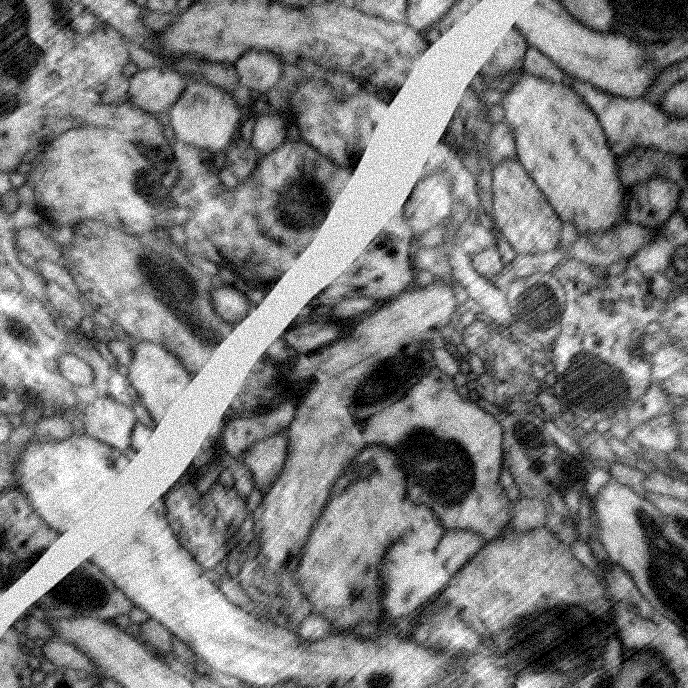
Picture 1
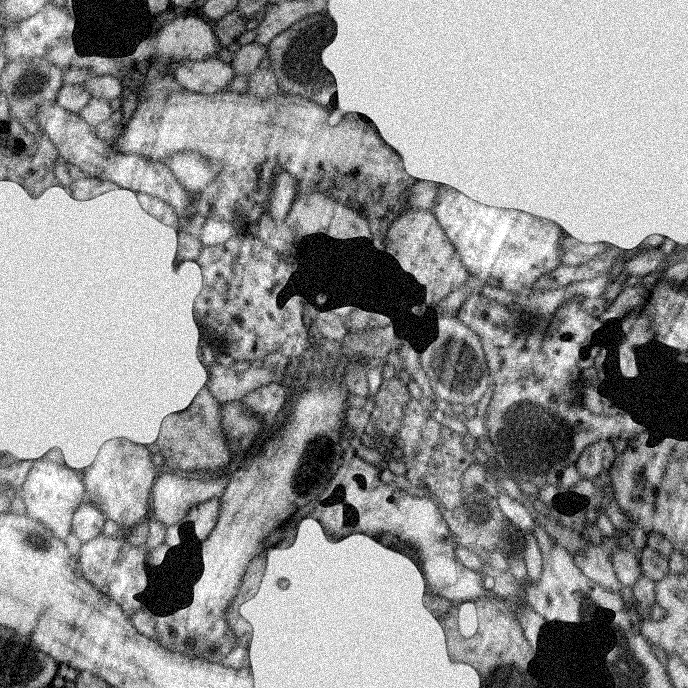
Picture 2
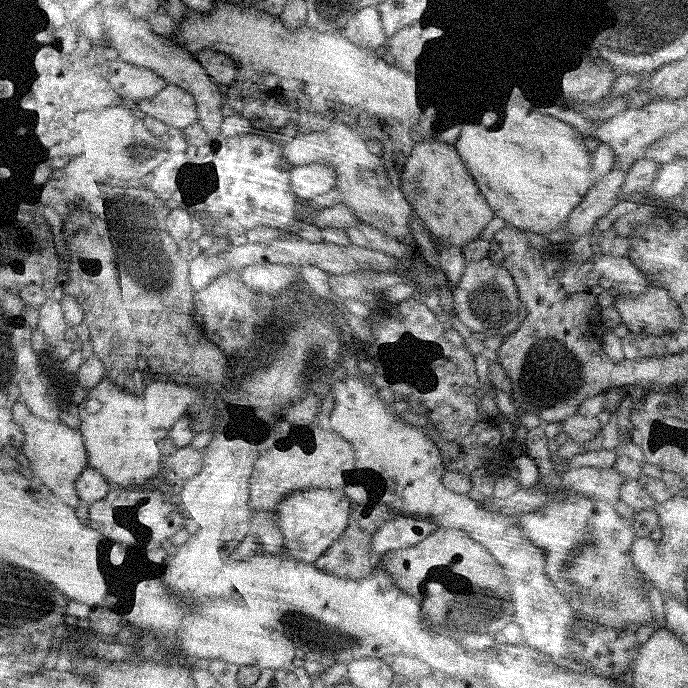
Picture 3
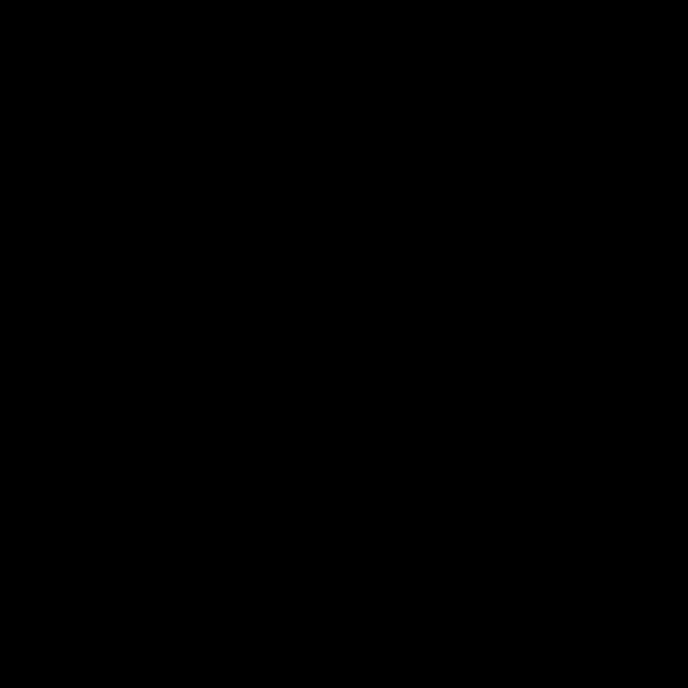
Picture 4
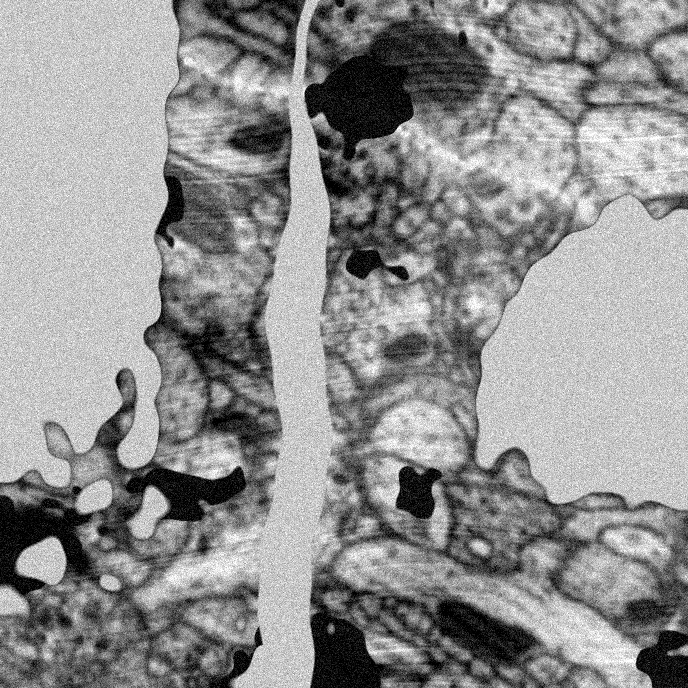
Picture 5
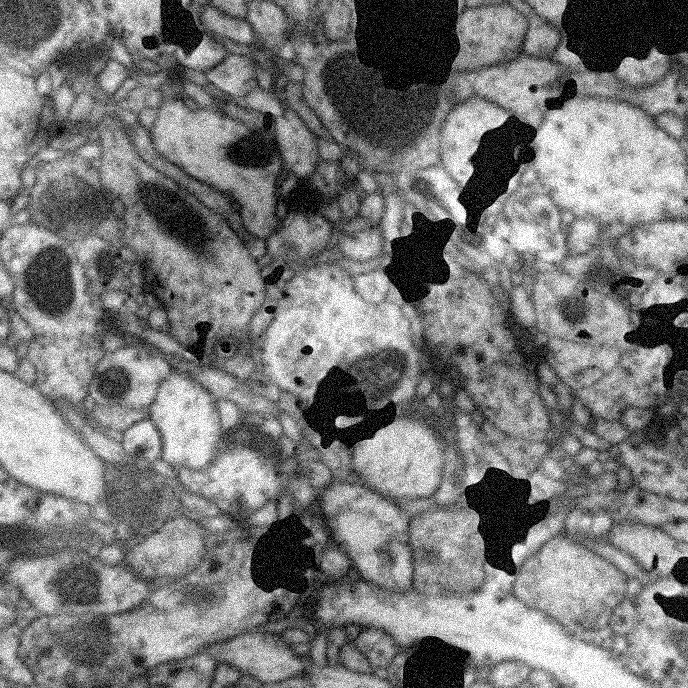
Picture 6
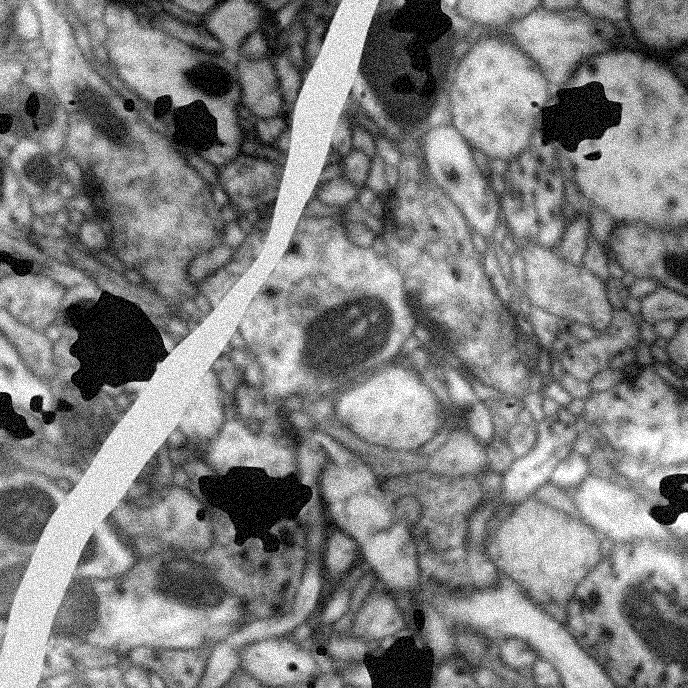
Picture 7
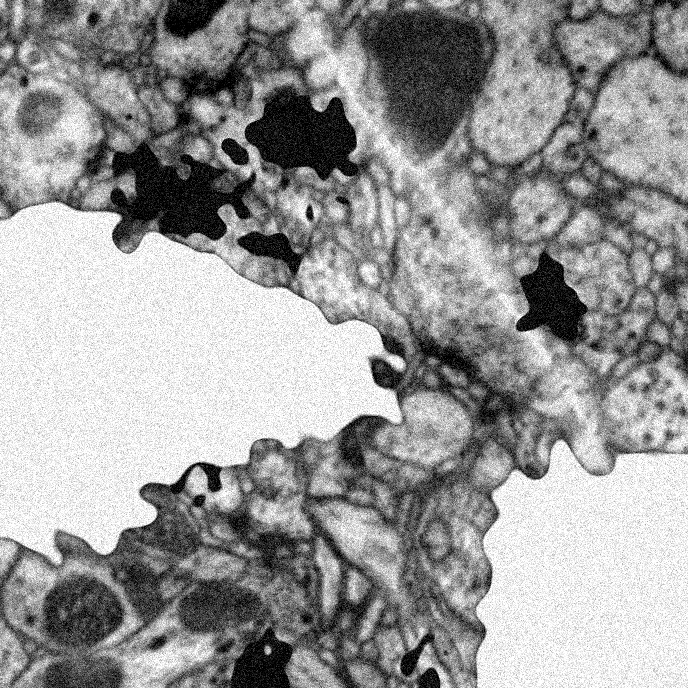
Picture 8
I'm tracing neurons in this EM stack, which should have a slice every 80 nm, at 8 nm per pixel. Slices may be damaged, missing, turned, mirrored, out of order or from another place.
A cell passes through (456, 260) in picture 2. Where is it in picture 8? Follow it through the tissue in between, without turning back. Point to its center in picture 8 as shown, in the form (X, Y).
(526, 94)

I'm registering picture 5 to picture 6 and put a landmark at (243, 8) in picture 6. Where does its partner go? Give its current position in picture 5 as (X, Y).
(269, 1)

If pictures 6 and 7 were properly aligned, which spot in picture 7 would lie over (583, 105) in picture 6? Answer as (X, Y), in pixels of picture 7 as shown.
(603, 56)

